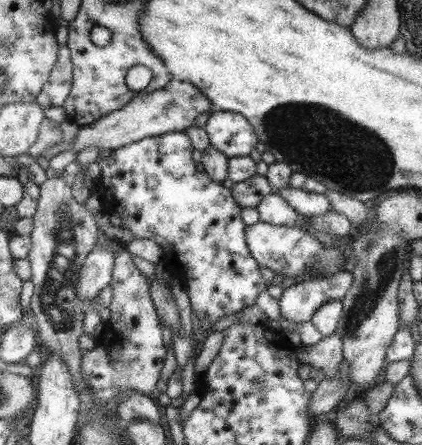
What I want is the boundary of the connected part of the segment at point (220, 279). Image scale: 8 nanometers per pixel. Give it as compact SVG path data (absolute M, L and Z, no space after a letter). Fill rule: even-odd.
M181 131L143 138L141 141L133 142L129 145L117 148L116 150L113 150L110 156L103 160L103 162L99 162L98 166L101 169L101 173L98 181L103 187L101 200L104 212L119 216L121 219L120 227L124 228L127 232L130 232L130 238L153 240L161 249L163 262L176 262L184 271L184 282L187 286L187 298L189 299L190 310L191 313L196 316L196 320L198 320L196 325L197 331L192 336L192 345L195 345L196 342L202 342L202 340L204 340L206 337L206 330L211 328L211 325L214 322L223 318L223 316L229 316L229 314L233 314L233 312L237 312L238 310L242 310L242 308L246 308L246 306L250 307L255 304L257 294L261 294L261 292L266 290L268 284L259 272L259 264L248 250L245 237L245 228L247 227L244 225L243 220L241 220L242 208L240 204L232 198L231 190L223 188L223 186L219 186L219 184L215 184L215 182L209 180L208 176L205 176L204 173L199 174L199 172L197 172L197 168L195 168L195 164L193 164L193 160L191 160L191 152L193 152L194 149L191 148L192 142L189 142L189 140L188 135Z

